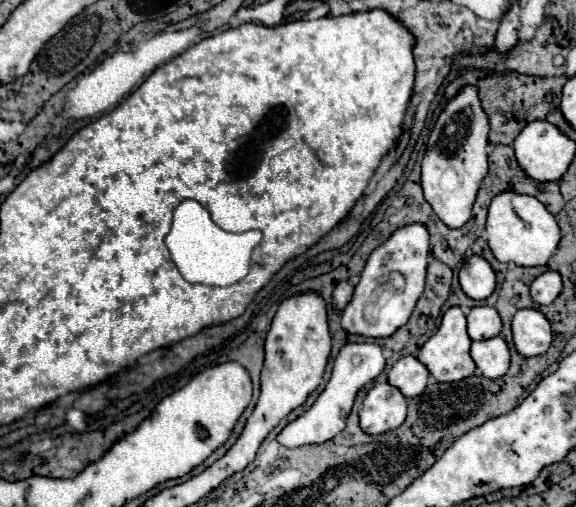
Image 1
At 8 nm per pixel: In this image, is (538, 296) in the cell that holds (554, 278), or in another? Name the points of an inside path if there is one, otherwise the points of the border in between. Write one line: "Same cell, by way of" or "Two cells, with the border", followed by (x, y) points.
Same cell, by way of (540, 297)

